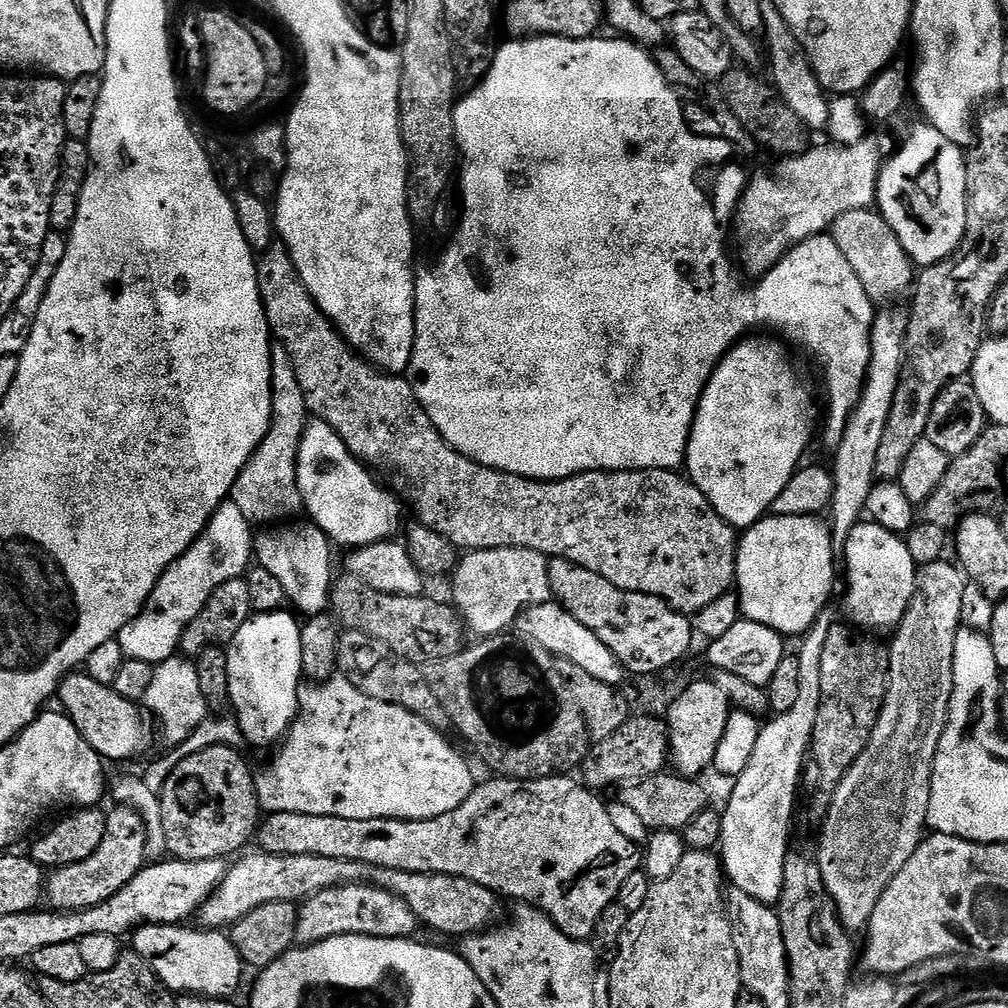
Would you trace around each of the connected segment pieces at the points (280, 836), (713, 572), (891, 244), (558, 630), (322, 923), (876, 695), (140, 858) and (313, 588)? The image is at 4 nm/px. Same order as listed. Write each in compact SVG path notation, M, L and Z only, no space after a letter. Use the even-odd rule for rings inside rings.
M568 774L547 776L541 780L510 780L507 778L491 778L485 784L477 783L466 802L458 806L458 810L450 810L450 814L442 814L438 818L429 820L395 820L394 818L334 818L333 816L319 816L318 814L294 814L293 812L274 812L263 817L258 828L259 851L270 854L318 854L318 858L346 858L350 862L362 862L375 868L386 870L406 870L410 874L450 874L454 878L470 878L470 882L478 882L478 886L486 886L486 890L496 893L501 898L516 900L539 908L566 934L575 940L591 941L595 934L595 927L602 912L611 904L617 903L622 882L630 878L630 874L641 871L641 845L630 842L625 838L614 822L610 822L608 804L600 801L593 789L585 786L579 779L571 780Z
M273 242L270 247L267 248L265 252L259 253L257 262L256 262L256 273L258 274L258 290L260 291L260 297L262 298L262 302L264 303L264 313L266 314L266 318L268 319L268 331L272 333L273 337L278 341L278 343L283 346L286 350L286 354L290 354L290 362L294 362L294 374L298 374L298 386L302 386L302 394L306 398L306 406L308 407L309 413L315 419L321 420L321 422L328 425L328 427L332 427L334 433L342 438L342 442L344 443L345 448L350 450L351 456L356 456L361 460L365 466L369 469L377 470L376 468L381 468L382 471L388 472L388 476L392 479L391 487L395 489L397 493L405 501L412 500L412 504L416 507L416 514L414 514L415 519L420 521L420 523L424 524L430 530L437 531L438 534L443 536L443 538L448 539L453 546L457 550L467 550L470 552L477 552L478 550L486 550L487 548L529 548L530 550L538 550L542 555L549 558L566 558L570 562L574 562L578 566L582 566L586 570L594 570L594 574L602 574L602 578L606 578L606 582L614 582L614 586L618 586L622 590L630 590L631 592L641 592L642 594L650 594L654 598L658 598L659 600L665 600L670 607L673 608L676 612L682 612L685 614L694 614L698 610L702 610L702 606L710 606L710 602L714 602L717 598L722 598L723 596L729 595L733 591L734 585L736 583L736 549L738 547L738 532L737 529L729 526L728 523L724 521L723 518L718 514L718 510L714 510L714 506L711 502L706 498L706 494L702 494L702 490L698 490L698 486L693 484L691 480L688 479L687 475L681 474L679 471L670 469L670 468L647 468L646 470L626 470L625 472L583 472L582 474L578 474L577 476L571 476L570 478L566 478L565 480L527 480L525 476L515 476L514 474L510 474L509 472L503 472L502 470L498 470L497 468L487 468L486 466L482 466L478 462L474 462L470 459L469 456L463 456L459 450L457 450L454 446L450 446L450 442L446 442L446 438L442 438L442 434L438 429L434 426L434 422L430 422L430 414L426 414L426 410L420 403L418 402L418 398L414 394L414 390L412 389L411 380L405 378L400 374L393 374L391 372L383 371L376 367L374 364L369 364L367 360L364 359L363 356L360 355L359 352L355 352L353 348L346 343L344 337L340 335L340 329L336 327L335 324L329 320L328 316L319 306L314 302L314 298L310 294L310 290L306 290L306 286L300 280L300 275L298 274L298 270L294 266L294 258L290 258L290 254L288 253L288 248L282 242Z
M872 208L850 210L832 223L830 235L838 250L846 254L846 262L854 266L854 274L858 274L858 282L862 282L873 305L883 305L880 304L883 300L892 300L904 291L905 295L913 287L914 265L879 211Z
M558 602L539 604L521 612L518 632L519 635L538 642L538 646L545 648L557 661L576 664L580 670L586 670L590 678L598 678L598 682L620 686L626 679L625 670L618 658L614 658L610 646L606 646L606 642L602 642L602 638L598 638L594 630L586 630L586 626L582 626L582 622L578 622L578 618L574 618L574 614L567 612Z
M343 884L322 890L299 905L296 914L296 944L317 944L335 936L373 936L407 940L417 935L418 921L410 906L394 894L372 884Z
M833 624L822 650L822 702L810 749L811 759L816 759L820 771L820 793L812 800L812 812L817 818L827 816L836 787L862 750L866 750L888 693L889 647L864 638L863 633L842 624Z
M123 806L113 807L113 812L109 811L106 815L106 835L102 837L102 842L86 862L74 862L65 868L55 869L46 880L46 904L49 909L58 912L77 912L82 908L93 908L118 894L122 886L126 886L146 867L146 861L149 859L146 850L146 826L144 819L138 814L138 810L125 808Z
M288 524L277 528L268 528L253 539L253 553L259 567L270 571L278 582L282 583L289 603L294 605L303 613L304 616L323 615L330 606L331 587L334 583L332 576L332 554L327 536L316 526L312 524L302 524L297 529L294 524Z

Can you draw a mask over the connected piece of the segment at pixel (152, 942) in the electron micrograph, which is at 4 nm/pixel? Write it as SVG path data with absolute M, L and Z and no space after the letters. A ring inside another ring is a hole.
M145 924L131 933L131 947L158 974L160 981L173 994L195 994L209 998L228 998L233 994L236 983L240 980L242 961L238 950L232 945L231 939L220 930L201 930L199 927L181 926L178 924Z

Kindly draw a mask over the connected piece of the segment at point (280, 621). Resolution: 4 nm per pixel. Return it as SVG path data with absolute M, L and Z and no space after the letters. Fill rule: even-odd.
M288 610L278 612L261 612L254 614L234 634L227 645L230 674L230 708L234 718L240 723L244 740L276 740L283 741L288 735L288 729L300 709L298 694L304 671L302 670L302 624L288 613Z

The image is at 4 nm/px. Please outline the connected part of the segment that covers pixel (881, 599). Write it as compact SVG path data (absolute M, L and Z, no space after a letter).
M862 520L844 544L844 557L848 570L846 614L851 619L848 620L862 630L895 629L914 594L918 571L905 539L871 520Z

